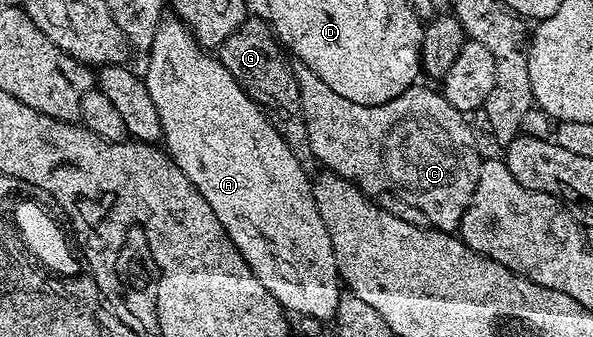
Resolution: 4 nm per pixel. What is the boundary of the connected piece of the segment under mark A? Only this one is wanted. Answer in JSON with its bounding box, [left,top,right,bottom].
[143,18,343,320]

